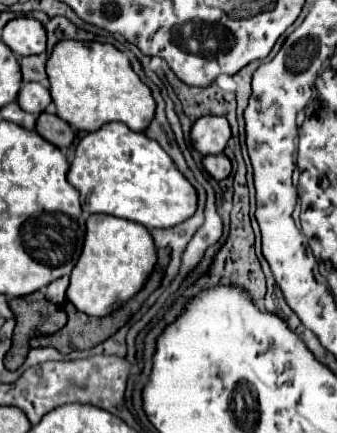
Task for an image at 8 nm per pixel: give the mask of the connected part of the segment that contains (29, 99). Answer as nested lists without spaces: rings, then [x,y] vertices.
[[[24,83],[24,87],[18,93],[18,103],[24,111],[32,113],[32,115],[40,115],[48,109],[48,105],[52,103],[50,91],[40,85],[40,83]]]

